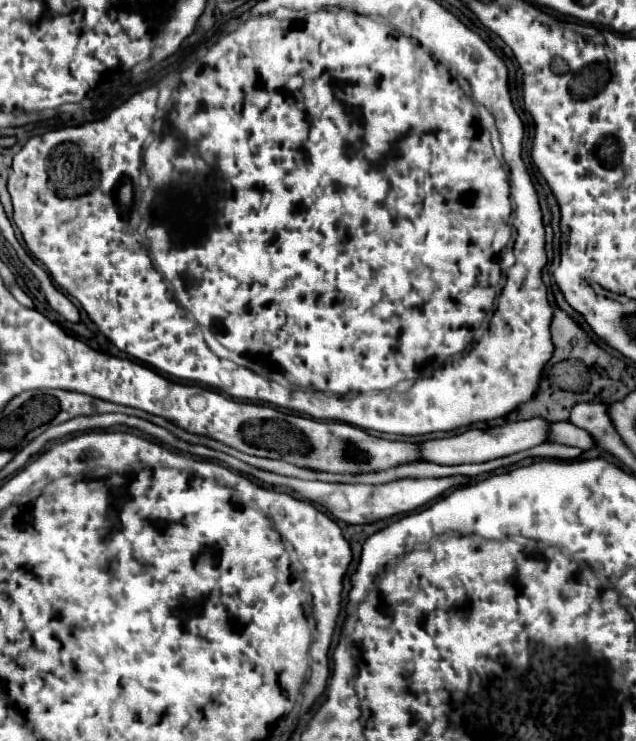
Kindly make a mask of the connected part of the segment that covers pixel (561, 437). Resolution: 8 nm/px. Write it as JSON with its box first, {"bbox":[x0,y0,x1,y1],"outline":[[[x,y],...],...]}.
{"bbox":[548,421,594,451],"outline":[[[562,421],[562,423],[552,423],[552,427],[548,429],[548,443],[560,443],[560,445],[572,445],[572,447],[580,447],[582,451],[592,449],[594,441],[592,437],[574,427],[570,421]]]}

